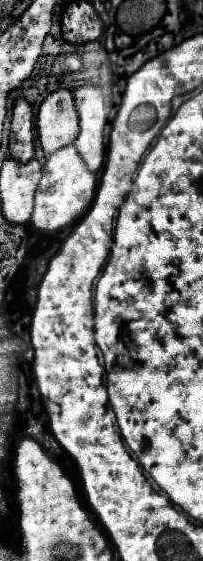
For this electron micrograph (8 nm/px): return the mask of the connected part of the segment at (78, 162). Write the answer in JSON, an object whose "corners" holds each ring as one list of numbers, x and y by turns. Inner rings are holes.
{"corners":[[73,145,55,151,53,155,47,157,47,163,43,167,43,177,35,191,35,209,31,215,31,227,41,233,55,233,77,223,91,207,91,201,95,197,95,187,97,187,95,175,87,169,87,165,83,163]]}

